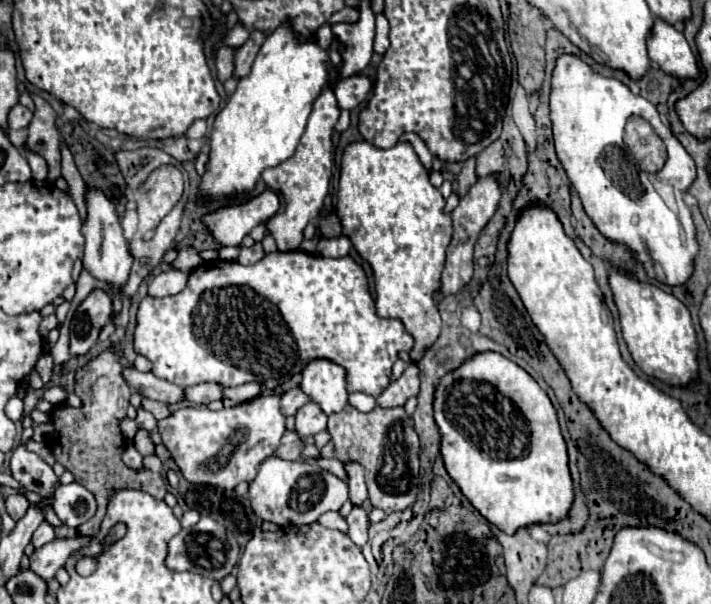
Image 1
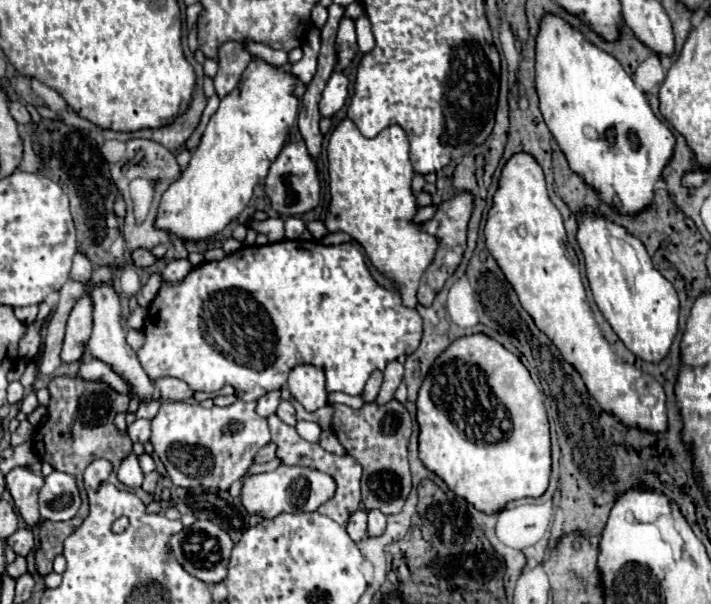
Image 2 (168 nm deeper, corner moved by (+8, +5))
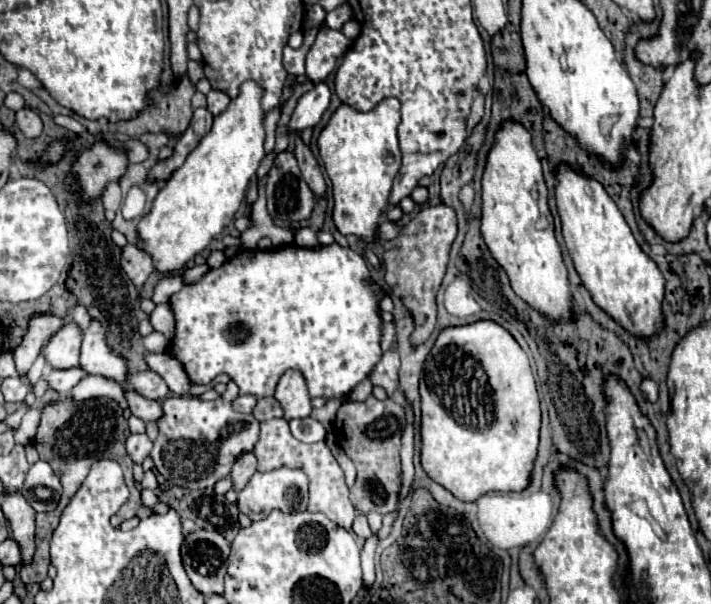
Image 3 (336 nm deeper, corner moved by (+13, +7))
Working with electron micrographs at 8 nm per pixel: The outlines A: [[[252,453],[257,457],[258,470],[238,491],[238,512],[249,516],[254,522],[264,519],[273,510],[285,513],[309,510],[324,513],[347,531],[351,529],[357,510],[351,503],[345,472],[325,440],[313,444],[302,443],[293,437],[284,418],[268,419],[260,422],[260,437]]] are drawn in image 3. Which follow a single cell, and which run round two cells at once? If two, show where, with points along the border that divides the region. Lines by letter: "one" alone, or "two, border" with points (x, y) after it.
A: two, border (258, 470), (270, 470), (278, 466), (298, 467), (308, 477), (307, 509)

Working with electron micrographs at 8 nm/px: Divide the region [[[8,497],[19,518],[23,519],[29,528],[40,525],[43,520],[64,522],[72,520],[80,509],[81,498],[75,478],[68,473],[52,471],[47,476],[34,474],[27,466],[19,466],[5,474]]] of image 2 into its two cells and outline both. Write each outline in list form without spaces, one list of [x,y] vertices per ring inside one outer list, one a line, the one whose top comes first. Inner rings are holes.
[[[19,466],[5,474],[8,497],[19,518],[29,528],[40,525],[43,521],[39,513],[38,496],[44,484],[42,474],[34,474],[27,466]]]
[[[52,471],[44,476],[38,496],[42,519],[53,522],[72,520],[81,505],[78,490],[75,478],[68,473]]]

